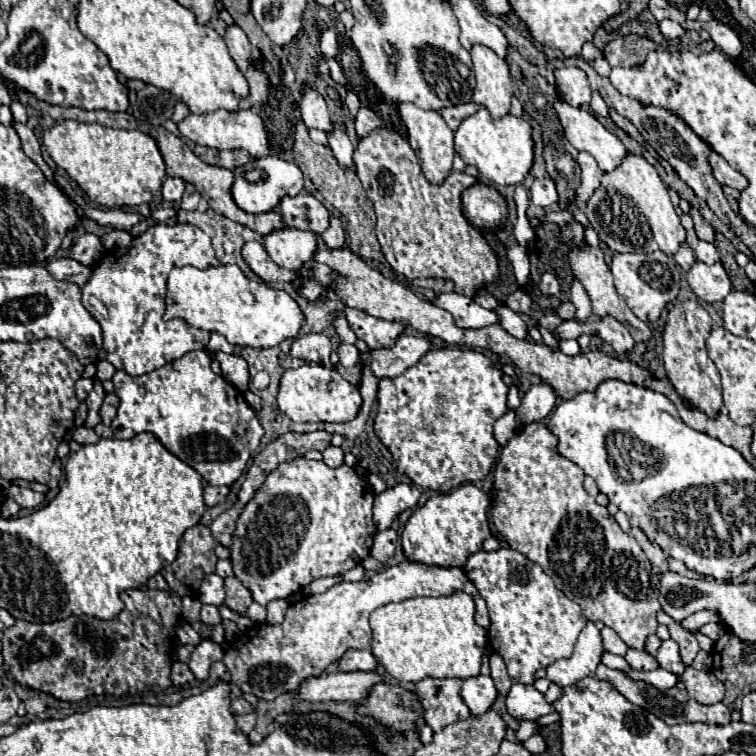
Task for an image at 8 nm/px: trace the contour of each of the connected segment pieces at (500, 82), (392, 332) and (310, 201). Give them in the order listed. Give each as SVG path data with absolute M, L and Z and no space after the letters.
M473 45L469 53L477 79L473 101L489 109L495 119L501 119L509 113L509 103L513 95L513 79L509 75L509 67L505 59L501 59L485 45Z
M345 307L345 315L347 315L347 321L349 321L351 329L355 331L355 335L359 339L363 339L369 345L369 349L393 347L395 341L397 341L397 337L405 329L405 325L401 325L397 321L377 319L373 315L367 315L361 309L349 309L349 307Z
M307 191L297 197L283 197L277 211L281 211L283 221L293 229L309 229L321 235L329 227L329 211Z

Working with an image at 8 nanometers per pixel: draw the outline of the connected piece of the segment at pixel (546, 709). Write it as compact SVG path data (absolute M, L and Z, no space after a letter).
M513 683L513 687L507 693L507 711L515 719L539 719L543 715L553 713L555 709L543 693L533 689L533 685Z

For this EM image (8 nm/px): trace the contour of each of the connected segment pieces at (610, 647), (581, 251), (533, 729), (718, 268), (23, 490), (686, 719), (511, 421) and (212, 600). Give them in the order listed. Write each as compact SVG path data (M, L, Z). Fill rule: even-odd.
M605 627L605 629L601 631L601 635L603 635L603 647L605 647L605 651L609 651L609 653L613 653L613 655L625 657L625 653L627 653L629 647L621 641L621 637L619 637L613 629Z
M587 243L581 245L581 247L573 247L573 249L569 251L569 265L571 265L571 269L573 269L573 275L581 281L583 289L587 291L587 295L589 295L589 299L591 299L591 303L593 303L593 313L595 313L595 315L599 315L599 317L611 315L611 317L619 319L621 323L625 323L625 325L631 329L629 333L631 333L631 337L633 337L635 341L647 341L647 339L651 337L649 327L647 327L641 319L633 317L633 313L629 313L629 307L625 305L625 301L619 299L619 295L617 295L617 291L615 291L615 285L613 285L611 271L609 271L609 267L607 267L607 263L605 263L605 259L603 259L603 251L601 251L599 247L591 247L591 245L587 245Z
M523 721L521 727L519 727L519 731L517 731L517 737L519 737L519 741L525 741L525 739L529 739L531 735L535 735L537 731L539 731L537 721Z
M695 261L687 273L687 281L693 293L707 303L723 301L731 293L731 281L719 261L713 265Z
M11 485L11 487L9 487L9 497L11 497L13 501L17 501L19 507L25 507L25 509L35 509L35 507L39 507L39 505L43 503L43 499L45 499L43 493L37 493L37 491L29 489L29 487L17 487L17 485Z
M603 663L597 667L597 675L595 675L595 677L597 677L597 679L609 679L609 681L615 685L615 689L617 689L619 693L623 693L633 705L639 705L639 707L651 711L653 715L657 715L659 719L663 719L667 725L673 725L673 723L697 723L697 721L709 723L709 725L729 725L729 721L731 721L731 711L729 711L723 703L701 705L701 703L697 703L695 699L691 699L691 697L687 695L687 691L681 691L681 689L675 689L675 687L673 687L673 689L667 689L667 691L659 691L659 689L647 685L647 683L631 681L625 673L613 671L613 669L605 667Z
M507 411L501 419L495 421L495 439L499 445L505 445L519 429L517 411Z
M215 573L207 575L203 579L203 585L199 589L199 601L205 605L223 605L225 601L225 587L223 587L223 579Z

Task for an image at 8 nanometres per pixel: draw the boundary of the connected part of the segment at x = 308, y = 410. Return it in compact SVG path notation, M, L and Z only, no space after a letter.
M303 365L299 369L287 369L281 377L277 405L279 409L297 423L349 423L357 417L361 409L361 393L359 387L351 385L345 377L341 377L335 369L323 365Z

